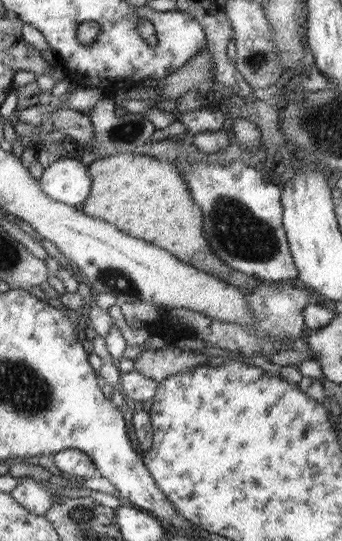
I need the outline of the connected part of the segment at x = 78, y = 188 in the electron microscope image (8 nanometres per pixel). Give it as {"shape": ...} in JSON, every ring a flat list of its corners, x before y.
{"shape":[[69,157,51,162,37,181,51,199,73,207,83,203,92,188,88,167]]}

